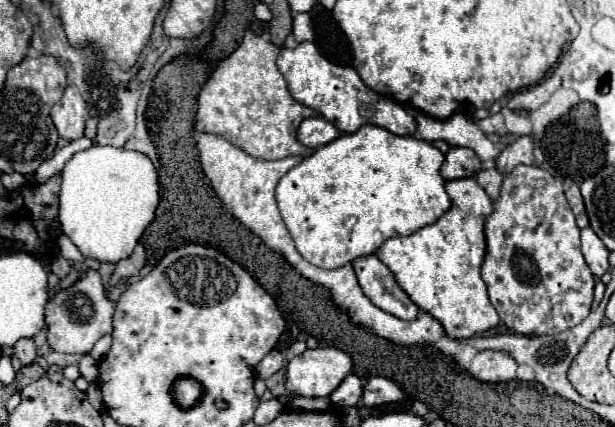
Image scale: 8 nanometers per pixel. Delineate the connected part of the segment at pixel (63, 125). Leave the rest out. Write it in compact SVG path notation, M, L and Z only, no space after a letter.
M73 84L65 88L61 100L51 108L51 118L61 138L77 140L83 136L83 128L89 118L89 110L87 110L83 96Z

